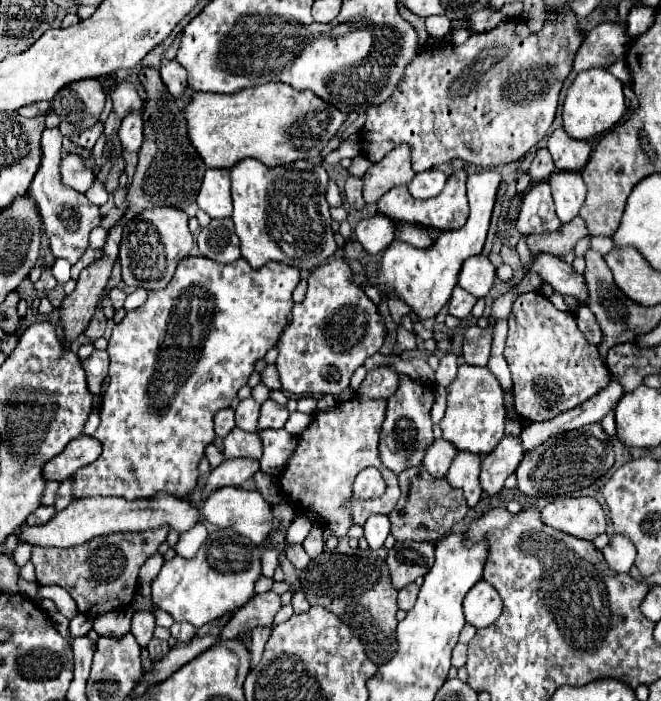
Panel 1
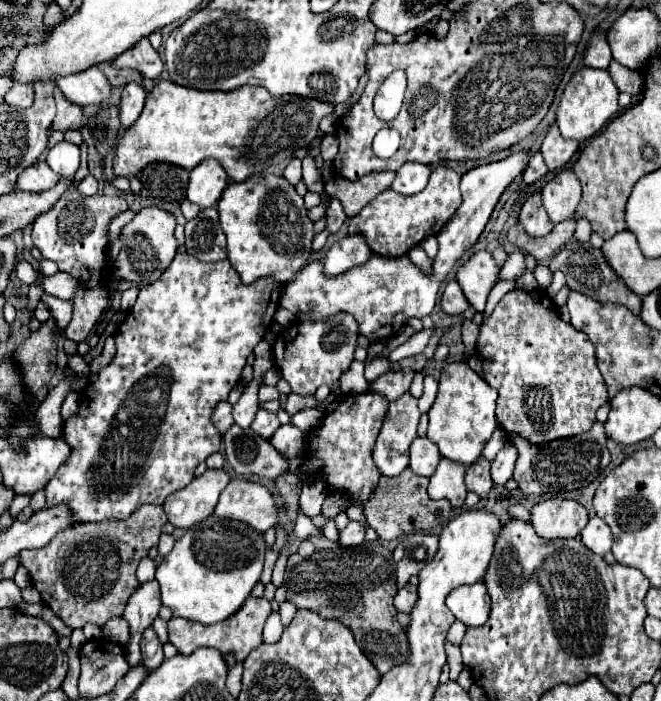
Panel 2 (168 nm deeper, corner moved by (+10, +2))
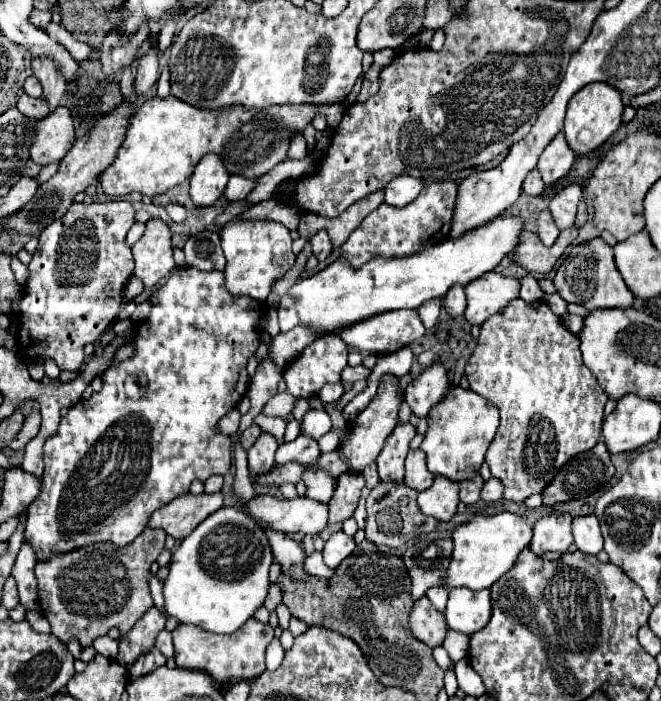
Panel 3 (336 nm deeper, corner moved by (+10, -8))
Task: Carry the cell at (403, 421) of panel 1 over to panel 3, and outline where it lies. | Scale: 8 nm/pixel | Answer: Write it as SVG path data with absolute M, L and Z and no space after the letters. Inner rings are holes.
M398 424L388 436L382 452L376 458L380 482L402 482L404 478L404 460L414 438L416 428L412 424Z

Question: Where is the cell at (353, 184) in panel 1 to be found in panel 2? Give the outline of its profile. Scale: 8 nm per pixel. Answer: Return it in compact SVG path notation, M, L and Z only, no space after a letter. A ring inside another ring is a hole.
M332 198L330 208L328 208L328 212L326 212L326 228L328 228L330 232L338 232L338 228L344 224L344 220L346 220L346 212L344 212L344 208L340 206L340 200Z

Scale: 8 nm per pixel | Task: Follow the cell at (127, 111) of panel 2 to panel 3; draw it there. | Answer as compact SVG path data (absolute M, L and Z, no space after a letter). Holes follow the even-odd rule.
M156 44L150 46L150 50L138 60L138 74L134 80L134 92L142 94L150 86L156 84L158 80L158 54L156 54Z

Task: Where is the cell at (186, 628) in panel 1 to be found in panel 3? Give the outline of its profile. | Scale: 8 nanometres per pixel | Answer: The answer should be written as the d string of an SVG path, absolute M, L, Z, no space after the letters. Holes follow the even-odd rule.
M250 618L240 630L236 630L236 634L220 636L220 634L198 630L196 626L180 624L172 632L172 638L174 638L174 648L176 648L174 660L178 668L206 672L214 678L214 682L224 684L232 680L256 678L256 674L262 674L266 670L264 654L266 654L266 646L274 638L274 628L270 624L258 622L256 618Z

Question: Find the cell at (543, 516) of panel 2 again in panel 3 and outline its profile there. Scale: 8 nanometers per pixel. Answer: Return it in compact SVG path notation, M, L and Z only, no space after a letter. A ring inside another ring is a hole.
M552 514L544 516L534 524L534 538L530 550L536 556L546 552L566 552L572 544L572 516Z

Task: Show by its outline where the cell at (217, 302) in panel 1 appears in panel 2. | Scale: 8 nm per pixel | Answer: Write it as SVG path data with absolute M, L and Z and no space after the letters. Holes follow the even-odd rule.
M178 252L172 260L172 264L164 270L164 274L150 286L140 288L138 300L134 304L134 310L130 310L128 318L120 324L118 332L114 334L116 342L116 354L112 362L102 368L96 376L94 384L88 384L80 394L80 410L76 416L64 422L62 438L72 446L72 456L58 468L56 476L46 484L46 508L56 506L64 502L74 514L78 522L104 522L104 520L124 520L128 518L136 508L144 504L164 504L166 496L184 488L194 478L194 468L204 462L210 454L220 452L222 448L222 436L212 424L212 410L220 400L226 400L230 390L240 382L240 372L246 366L248 356L256 348L256 344L264 338L266 330L272 324L272 316L278 310L278 300L282 294L282 284L278 280L272 280L272 276L260 278L254 284L242 284L238 272L232 268L230 260L220 262L200 262L194 256L186 252Z

